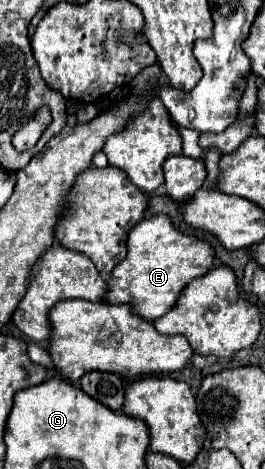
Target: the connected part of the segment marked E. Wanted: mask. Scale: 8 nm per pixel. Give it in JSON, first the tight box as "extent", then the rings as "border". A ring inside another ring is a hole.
{"extent":[107,214,215,320],"border":[[[167,214],[149,216],[139,222],[127,238],[129,254],[123,262],[113,268],[113,276],[107,282],[107,302],[131,304],[145,320],[157,320],[177,304],[187,284],[195,278],[205,276],[213,262],[215,250],[209,242],[177,230]]]}

